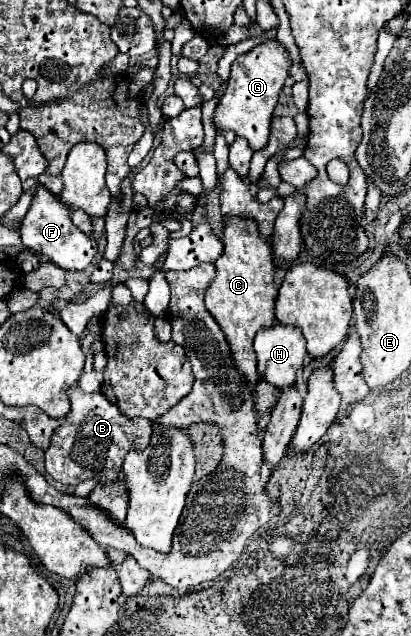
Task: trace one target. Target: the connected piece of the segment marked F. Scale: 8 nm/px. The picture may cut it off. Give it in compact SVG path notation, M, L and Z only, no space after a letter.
M26 179L22 183L24 189L32 189L36 187L36 195L32 201L30 211L26 213L26 217L20 223L20 237L24 247L46 255L46 259L50 259L52 263L56 263L58 267L66 269L66 271L82 271L86 269L96 251L98 245L94 239L90 239L88 235L84 235L70 219L70 213L64 209L64 205L60 205L60 201L56 199L56 195L52 195L48 189L44 189L44 185L40 185L36 179Z

